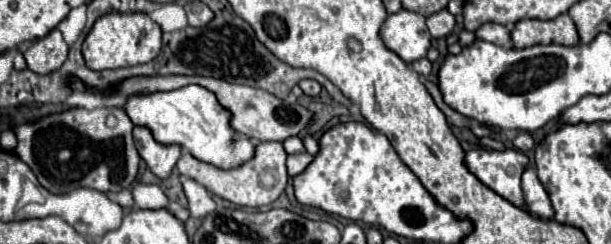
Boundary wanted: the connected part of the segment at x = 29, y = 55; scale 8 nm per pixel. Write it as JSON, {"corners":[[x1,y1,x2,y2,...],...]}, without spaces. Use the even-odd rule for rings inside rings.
{"corners":[[56,28,48,36,32,42,24,50,26,64,36,74,50,74,58,70,68,56,68,44,62,36,62,32]]}

